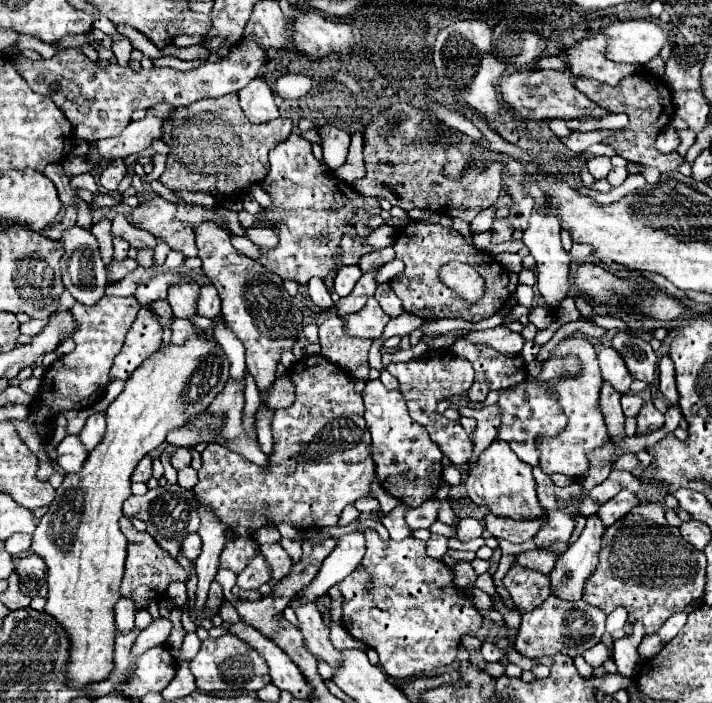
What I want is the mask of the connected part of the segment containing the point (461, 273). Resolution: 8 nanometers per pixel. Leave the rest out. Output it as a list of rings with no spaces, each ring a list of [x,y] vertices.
[[[463,263],[445,265],[441,269],[441,281],[471,303],[475,303],[483,295],[481,275],[477,275],[477,271],[471,265],[463,265]]]

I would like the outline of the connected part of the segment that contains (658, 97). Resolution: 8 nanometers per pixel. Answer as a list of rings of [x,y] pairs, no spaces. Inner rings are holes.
[[[635,73],[625,77],[617,87],[609,87],[591,79],[575,79],[575,87],[587,95],[587,99],[591,99],[593,103],[597,103],[599,107],[603,107],[607,113],[625,113],[629,117],[627,129],[617,129],[613,131],[613,135],[609,139],[605,139],[607,145],[611,145],[617,155],[625,157],[631,163],[637,165],[649,165],[649,167],[657,167],[659,171],[669,171],[669,169],[677,169],[683,159],[677,153],[659,153],[655,149],[655,139],[659,135],[659,131],[669,123],[669,115],[673,113],[673,99],[671,99],[671,91],[669,87],[665,87],[665,83],[657,77],[651,77],[649,73]]]

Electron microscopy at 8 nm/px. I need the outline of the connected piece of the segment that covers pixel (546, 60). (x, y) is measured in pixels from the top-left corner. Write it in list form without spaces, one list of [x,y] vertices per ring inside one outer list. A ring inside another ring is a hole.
[[[561,56],[540,57],[537,60],[537,66],[540,69],[549,69],[556,71],[566,71],[567,64]]]

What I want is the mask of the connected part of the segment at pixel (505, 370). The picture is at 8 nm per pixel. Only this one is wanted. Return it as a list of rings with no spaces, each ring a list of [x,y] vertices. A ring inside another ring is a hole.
[[[457,339],[451,351],[465,357],[475,369],[475,381],[467,391],[473,403],[485,401],[487,393],[493,389],[505,389],[527,377],[527,365],[521,355],[501,355],[487,345],[477,345],[467,339]]]

